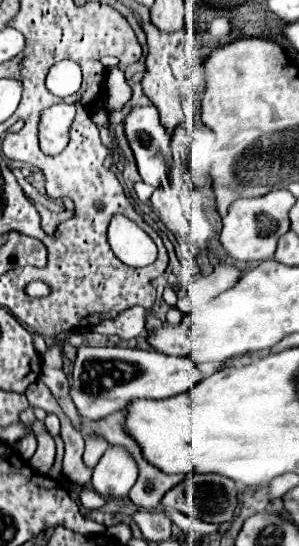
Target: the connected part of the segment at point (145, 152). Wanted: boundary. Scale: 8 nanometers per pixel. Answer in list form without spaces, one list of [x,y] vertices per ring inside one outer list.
[[[154,105],[130,109],[130,113],[124,117],[124,133],[126,133],[128,145],[134,153],[136,167],[138,167],[142,181],[146,181],[154,187],[164,185],[166,173],[168,173],[168,161],[174,157],[174,153],[170,149],[170,137],[168,137],[168,133],[164,133],[162,123],[158,121],[158,109]]]

